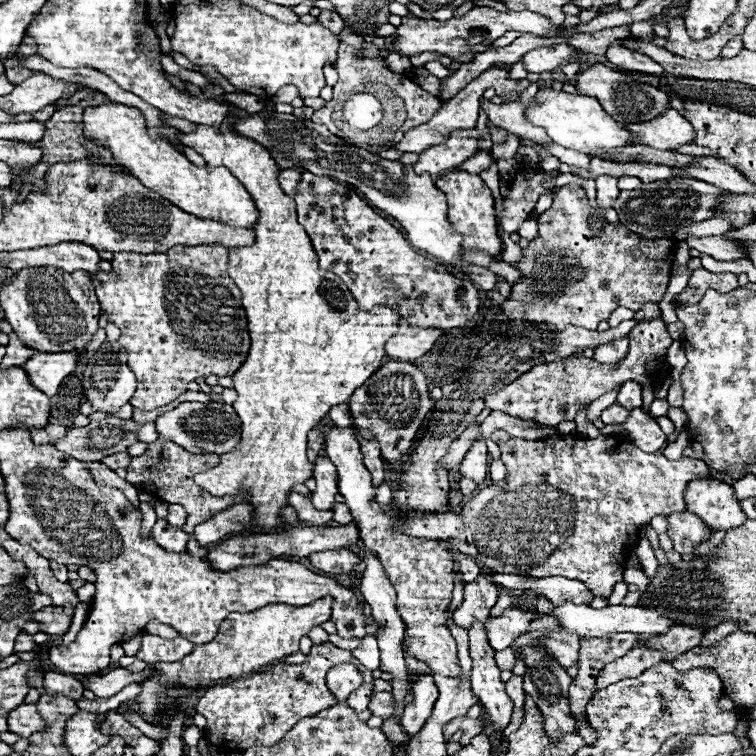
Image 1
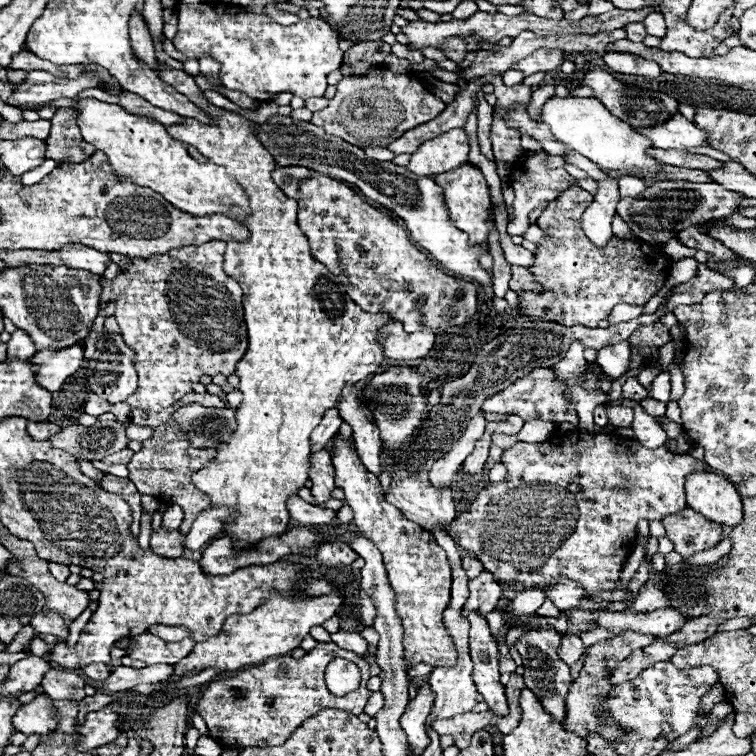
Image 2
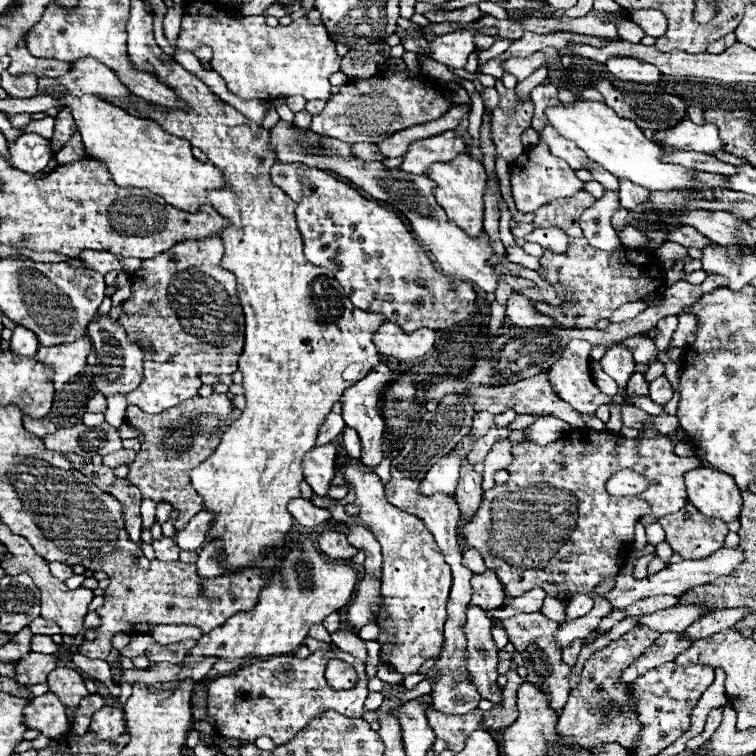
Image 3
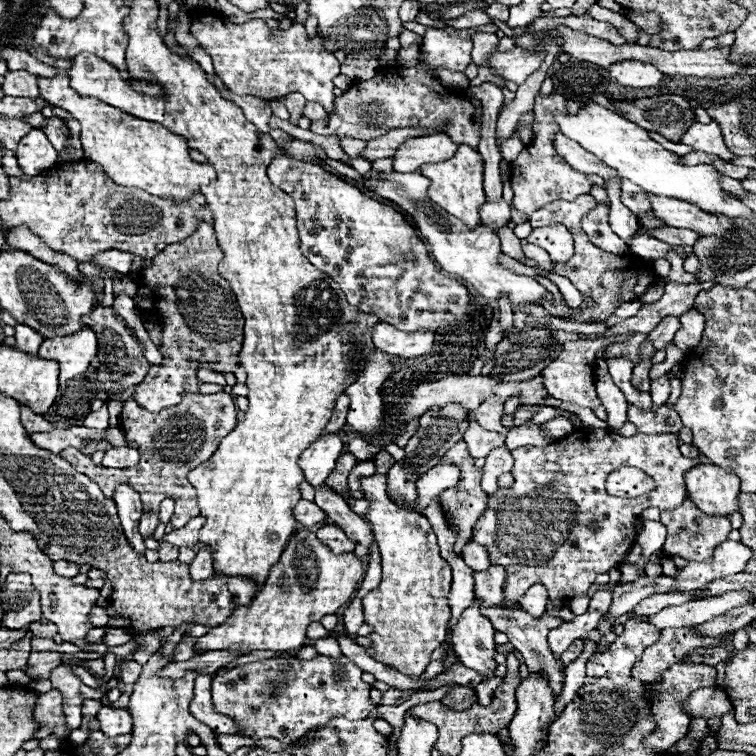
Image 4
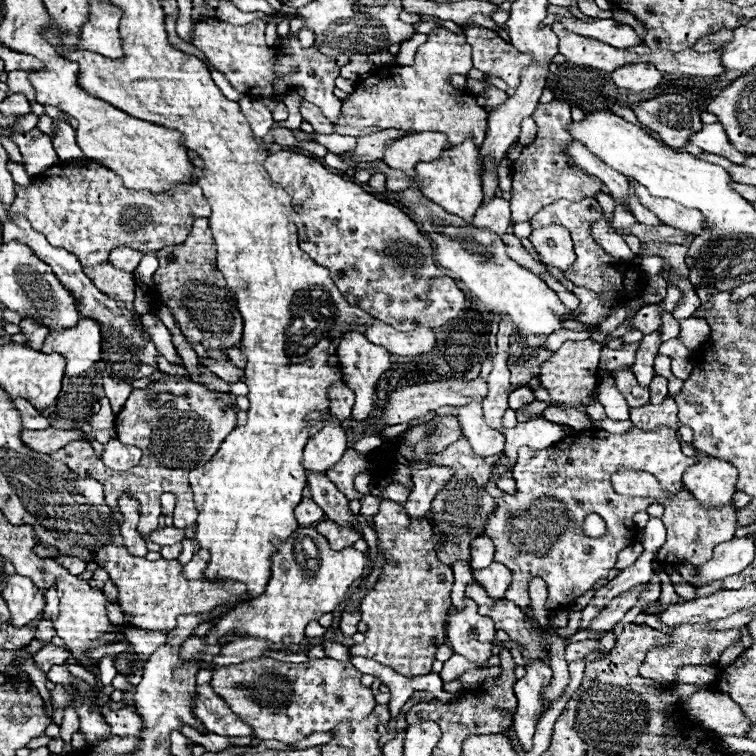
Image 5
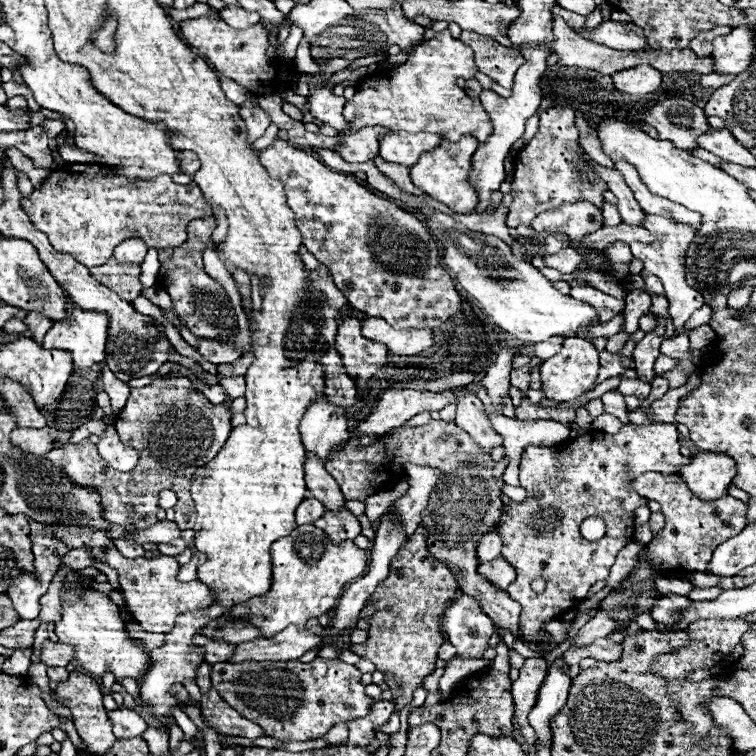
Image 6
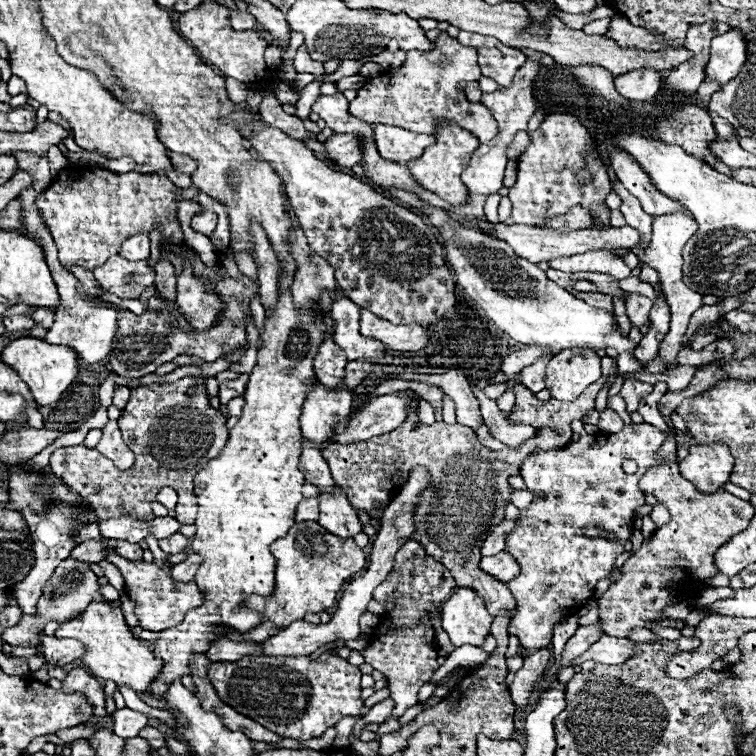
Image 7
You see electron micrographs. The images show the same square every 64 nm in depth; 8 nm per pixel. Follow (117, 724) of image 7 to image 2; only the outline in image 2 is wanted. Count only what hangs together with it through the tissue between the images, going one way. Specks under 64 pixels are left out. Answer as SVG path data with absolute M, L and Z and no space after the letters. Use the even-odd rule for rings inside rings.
M102 708L98 712L90 712L86 716L86 724L78 726L78 734L80 734L80 748L78 750L92 750L98 746L104 746L108 742L112 742L114 738L118 738L118 734L122 732L116 722L118 722L118 714L110 708Z

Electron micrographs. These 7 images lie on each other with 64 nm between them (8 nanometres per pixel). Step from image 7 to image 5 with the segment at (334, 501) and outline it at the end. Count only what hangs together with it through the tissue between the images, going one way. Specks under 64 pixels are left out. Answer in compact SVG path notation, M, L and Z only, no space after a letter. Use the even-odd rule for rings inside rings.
M332 520L318 522L316 530L326 536L326 540L332 546L332 550L342 550L346 546L352 546L360 538L360 532L356 528L352 528L352 526L340 526L340 524L332 522Z

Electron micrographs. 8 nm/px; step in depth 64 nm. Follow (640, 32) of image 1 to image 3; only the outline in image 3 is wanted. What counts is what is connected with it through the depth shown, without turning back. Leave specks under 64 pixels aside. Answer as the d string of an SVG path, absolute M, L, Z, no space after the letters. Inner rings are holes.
M596 12L596 16L598 16L598 18L606 18L606 20L614 22L614 24L616 24L616 28L618 28L620 38L624 38L624 40L640 42L640 40L644 38L644 30L642 30L638 24L634 24L632 20L622 20L622 18L618 18L616 14L610 14L610 12Z

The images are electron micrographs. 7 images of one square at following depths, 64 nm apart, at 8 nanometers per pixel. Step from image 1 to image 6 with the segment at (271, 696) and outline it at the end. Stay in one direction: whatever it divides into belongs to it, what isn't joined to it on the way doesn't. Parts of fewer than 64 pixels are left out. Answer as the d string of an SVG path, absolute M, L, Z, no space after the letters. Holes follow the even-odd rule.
M316 658L312 662L218 662L212 666L212 686L218 690L218 694L244 718L256 722L266 736L290 742L290 740L312 740L322 738L334 724L344 720L362 718L368 714L372 706L372 698L364 694L364 686L360 684L360 670L356 666L350 666L342 660L328 660L328 658Z

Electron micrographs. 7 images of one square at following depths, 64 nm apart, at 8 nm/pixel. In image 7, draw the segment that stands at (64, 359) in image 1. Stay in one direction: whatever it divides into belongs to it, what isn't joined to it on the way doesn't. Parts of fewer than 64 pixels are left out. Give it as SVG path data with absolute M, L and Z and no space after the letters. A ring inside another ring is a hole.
M26 190L24 196L20 196L20 204L22 204L22 208L20 208L22 210L22 224L26 226L28 232L32 232L36 238L42 240L46 260L48 260L48 266L50 266L50 272L52 272L52 278L56 282L58 296L60 296L60 304L56 308L56 320L54 320L52 328L48 330L48 334L44 336L44 340L50 344L62 344L62 346L74 348L82 364L100 362L102 358L106 358L112 352L112 340L118 330L120 310L116 310L112 306L96 304L92 298L88 298L88 294L78 292L78 278L72 276L70 272L66 272L64 266L58 262L58 248L50 236L50 230L42 218L42 214L36 208L36 192Z

